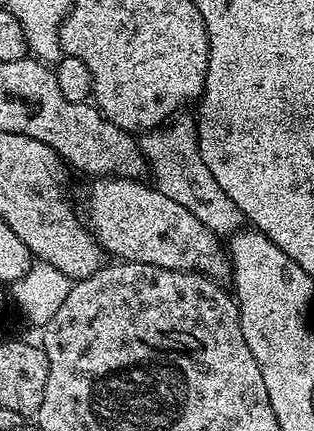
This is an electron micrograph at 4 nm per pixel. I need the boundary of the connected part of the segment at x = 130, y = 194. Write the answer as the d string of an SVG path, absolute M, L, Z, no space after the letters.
M100 178L95 181L92 188L92 209L86 212L86 220L90 225L90 231L96 237L97 244L109 257L120 262L134 264L149 264L150 266L162 266L179 272L202 272L212 278L226 268L226 256L220 250L217 233L212 232L205 224L198 222L186 206L178 206L174 198L166 198L151 183L140 184L136 178Z

